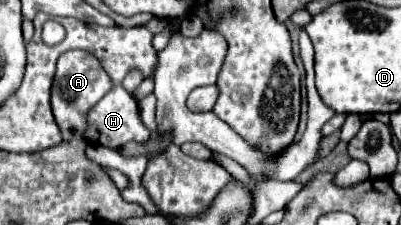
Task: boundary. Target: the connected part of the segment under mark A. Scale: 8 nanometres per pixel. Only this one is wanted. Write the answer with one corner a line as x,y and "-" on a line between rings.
77,51
77,53
63,53
57,61
57,71
51,87
51,107
53,107
53,117
61,129
61,135
65,141
69,139
79,139
83,137
85,131
85,117
87,111
111,89
111,79
99,65
99,61
87,53
87,51

